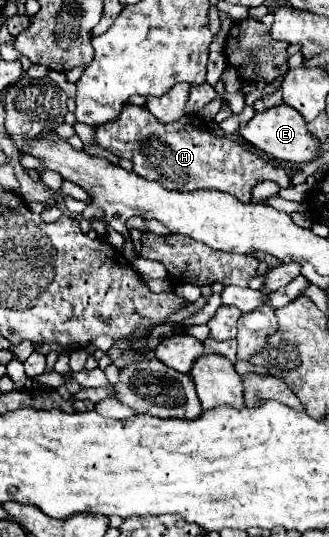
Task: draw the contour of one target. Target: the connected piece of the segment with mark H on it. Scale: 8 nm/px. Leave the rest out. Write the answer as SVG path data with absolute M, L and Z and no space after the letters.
M126 104L118 120L96 128L94 140L98 146L106 148L118 158L132 160L136 174L142 174L148 180L156 180L168 190L226 190L240 202L250 202L252 188L258 182L272 180L282 188L290 182L284 170L262 160L242 144L210 132L206 122L198 116L184 116L178 122L160 124L146 110L146 106Z

